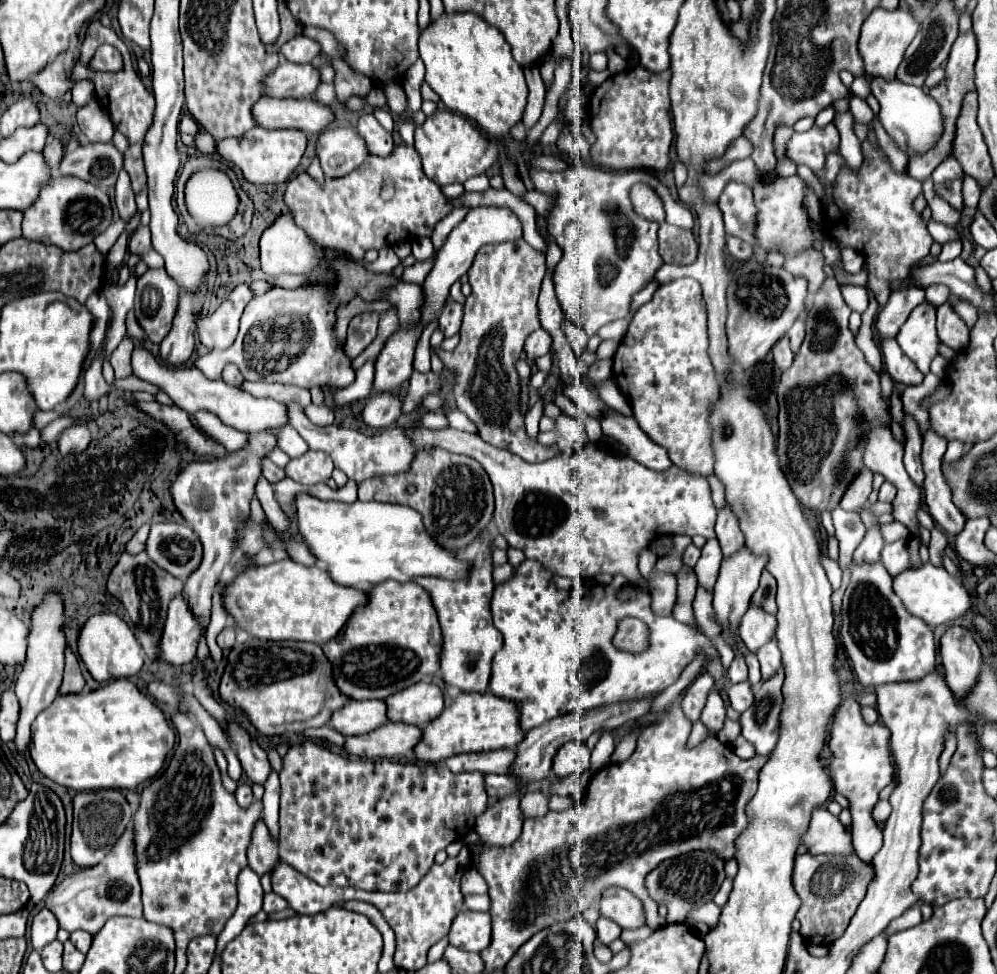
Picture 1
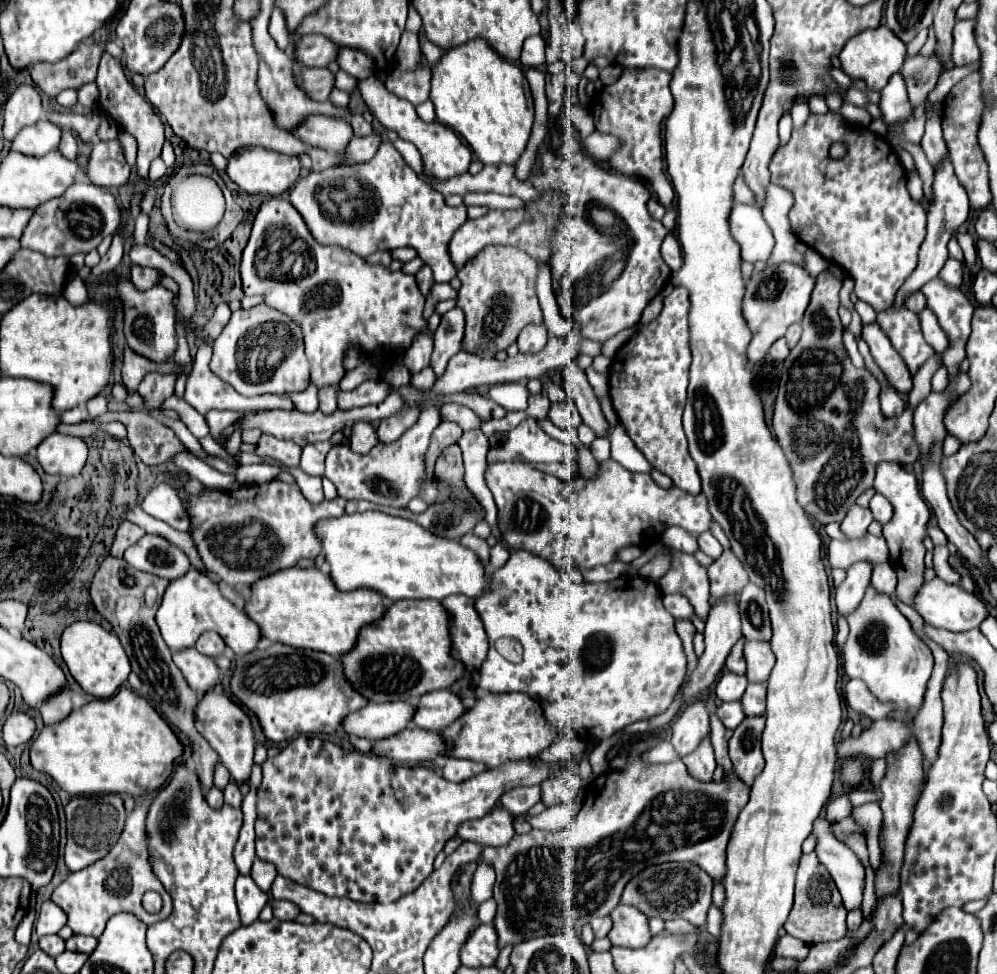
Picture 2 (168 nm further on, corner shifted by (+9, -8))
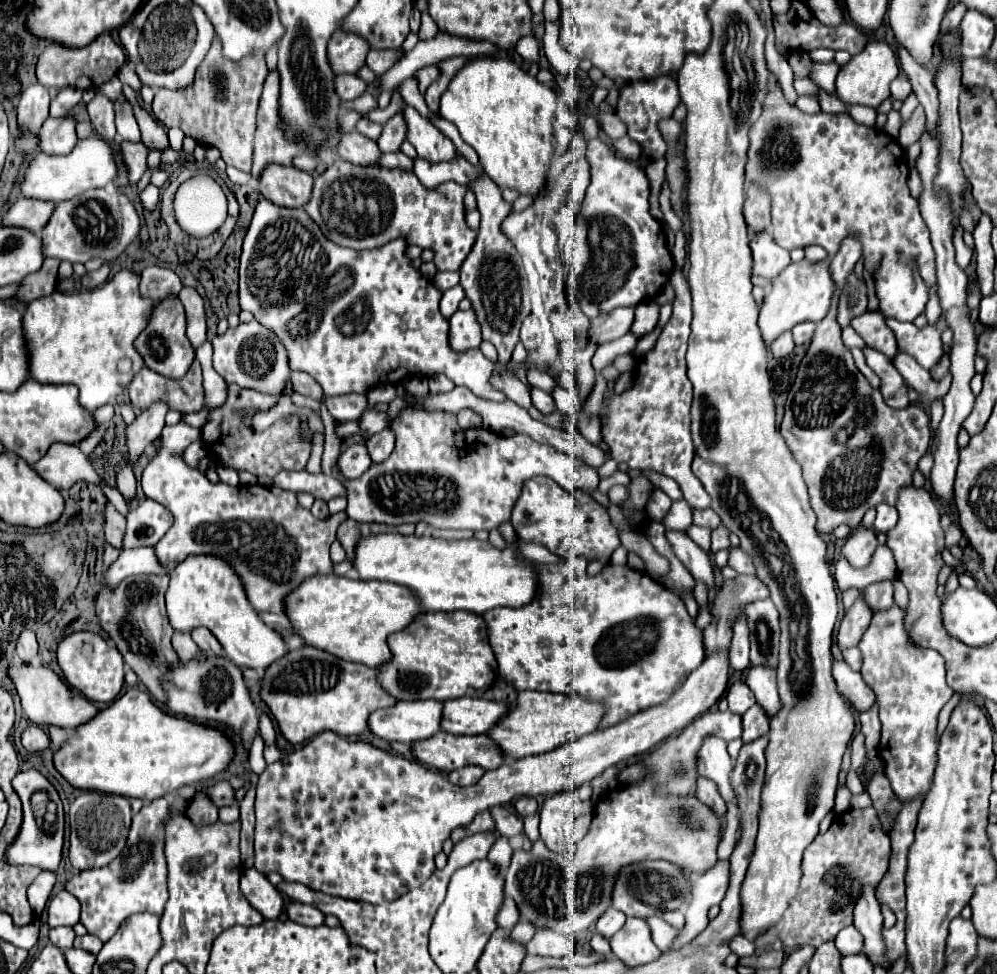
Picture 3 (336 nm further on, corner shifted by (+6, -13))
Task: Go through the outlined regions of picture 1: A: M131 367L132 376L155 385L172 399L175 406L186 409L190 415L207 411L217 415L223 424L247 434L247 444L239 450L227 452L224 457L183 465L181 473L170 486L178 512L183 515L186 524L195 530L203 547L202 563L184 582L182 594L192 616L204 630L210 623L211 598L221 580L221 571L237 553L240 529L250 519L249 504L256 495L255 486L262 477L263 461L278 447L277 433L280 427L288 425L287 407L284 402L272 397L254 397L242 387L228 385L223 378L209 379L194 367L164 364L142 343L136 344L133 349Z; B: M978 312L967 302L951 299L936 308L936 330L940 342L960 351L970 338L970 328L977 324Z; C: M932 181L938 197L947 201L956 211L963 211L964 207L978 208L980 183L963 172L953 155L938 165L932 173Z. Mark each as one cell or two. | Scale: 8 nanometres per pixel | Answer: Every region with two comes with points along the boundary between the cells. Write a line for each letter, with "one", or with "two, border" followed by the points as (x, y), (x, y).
A: two, border (280, 426), (275, 425), (247, 434)
B: two, border (951, 301), (956, 314), (970, 327)
C: two, border (966, 174), (963, 177), (961, 187), (962, 199), (966, 206)

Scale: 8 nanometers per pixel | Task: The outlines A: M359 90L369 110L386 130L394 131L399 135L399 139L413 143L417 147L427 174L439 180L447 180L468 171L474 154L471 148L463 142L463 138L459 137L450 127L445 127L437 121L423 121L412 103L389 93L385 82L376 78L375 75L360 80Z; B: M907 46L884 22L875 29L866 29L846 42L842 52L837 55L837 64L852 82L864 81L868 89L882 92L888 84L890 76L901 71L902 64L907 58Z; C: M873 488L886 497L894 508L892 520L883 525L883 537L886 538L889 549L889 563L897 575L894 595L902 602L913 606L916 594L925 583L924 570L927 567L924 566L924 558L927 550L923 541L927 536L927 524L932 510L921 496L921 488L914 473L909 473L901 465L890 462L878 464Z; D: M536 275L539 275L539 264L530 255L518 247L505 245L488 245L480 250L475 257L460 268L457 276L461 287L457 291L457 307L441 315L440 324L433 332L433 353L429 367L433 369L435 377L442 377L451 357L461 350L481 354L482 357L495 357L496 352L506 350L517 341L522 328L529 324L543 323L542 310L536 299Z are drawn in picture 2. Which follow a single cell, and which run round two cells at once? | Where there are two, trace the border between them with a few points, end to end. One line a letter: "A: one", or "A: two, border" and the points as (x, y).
A: one
B: one
C: one
D: two, border (457, 307), (464, 314), (463, 349)

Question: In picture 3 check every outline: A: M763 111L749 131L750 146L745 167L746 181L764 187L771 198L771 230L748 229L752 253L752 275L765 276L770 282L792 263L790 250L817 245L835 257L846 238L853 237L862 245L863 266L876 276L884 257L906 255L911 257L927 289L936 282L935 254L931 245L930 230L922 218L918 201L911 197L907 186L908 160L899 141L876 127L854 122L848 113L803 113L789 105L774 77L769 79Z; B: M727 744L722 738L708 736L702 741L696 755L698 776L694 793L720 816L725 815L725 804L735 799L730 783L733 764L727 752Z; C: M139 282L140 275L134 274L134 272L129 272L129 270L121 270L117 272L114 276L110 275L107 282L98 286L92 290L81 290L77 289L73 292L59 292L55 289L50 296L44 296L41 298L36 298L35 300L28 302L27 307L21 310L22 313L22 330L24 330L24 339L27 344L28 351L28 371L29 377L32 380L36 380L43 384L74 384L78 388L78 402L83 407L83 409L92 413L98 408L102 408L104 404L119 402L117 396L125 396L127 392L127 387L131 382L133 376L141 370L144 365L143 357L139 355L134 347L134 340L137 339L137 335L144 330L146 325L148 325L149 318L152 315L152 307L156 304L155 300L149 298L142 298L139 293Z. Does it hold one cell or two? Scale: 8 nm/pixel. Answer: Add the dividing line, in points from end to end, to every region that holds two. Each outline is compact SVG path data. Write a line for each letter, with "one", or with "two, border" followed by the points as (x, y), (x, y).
A: two, border (771, 230), (772, 238), (789, 251)
B: two, border (698, 776), (709, 778), (717, 787), (722, 799), (726, 802)
C: one

